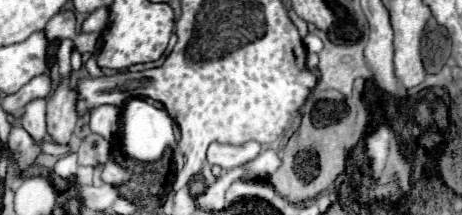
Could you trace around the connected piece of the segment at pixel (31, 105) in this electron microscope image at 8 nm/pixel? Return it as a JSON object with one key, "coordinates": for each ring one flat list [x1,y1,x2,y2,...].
{"coordinates":[[36,98,30,100,24,108,22,108,22,116,20,116,20,126,26,128,32,138,36,140,36,144,42,144,42,138,46,134,46,100]]}

